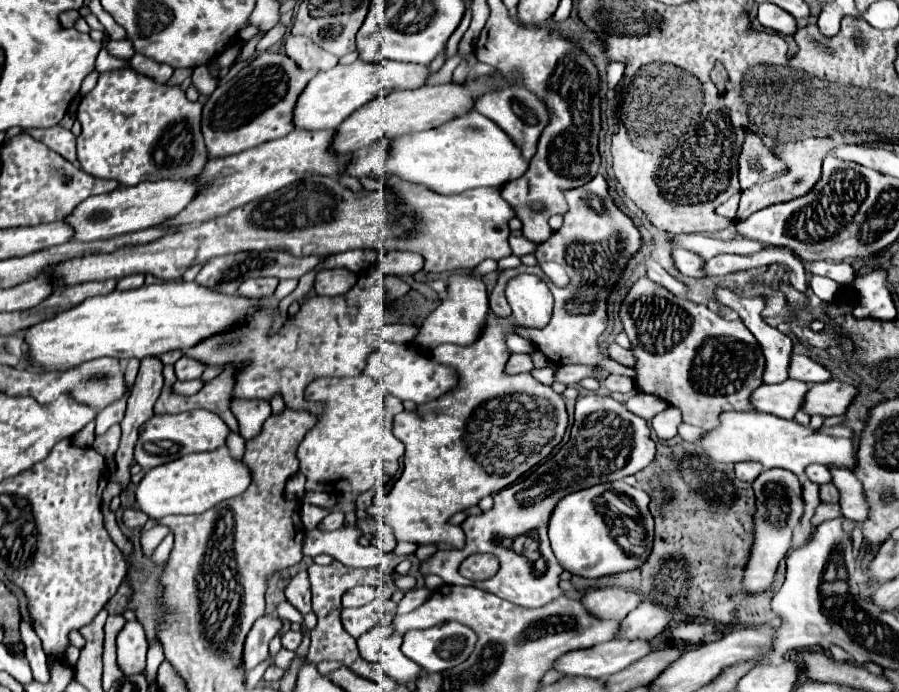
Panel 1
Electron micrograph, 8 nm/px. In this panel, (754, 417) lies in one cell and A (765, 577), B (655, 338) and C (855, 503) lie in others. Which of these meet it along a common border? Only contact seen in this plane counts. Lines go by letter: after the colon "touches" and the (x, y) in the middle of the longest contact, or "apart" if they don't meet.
A: touches (786, 470)
B: touches (724, 411)
C: touches (841, 467)

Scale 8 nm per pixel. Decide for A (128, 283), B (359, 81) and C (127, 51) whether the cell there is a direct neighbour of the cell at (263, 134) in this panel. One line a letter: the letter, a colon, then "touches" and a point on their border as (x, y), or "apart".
A: apart
B: touches (296, 99)
C: apart

